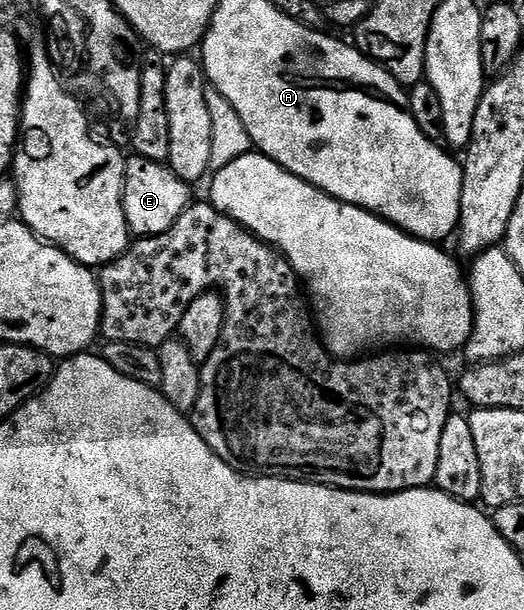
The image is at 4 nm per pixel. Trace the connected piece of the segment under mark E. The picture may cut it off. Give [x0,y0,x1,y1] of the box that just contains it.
[124,156,194,238]

